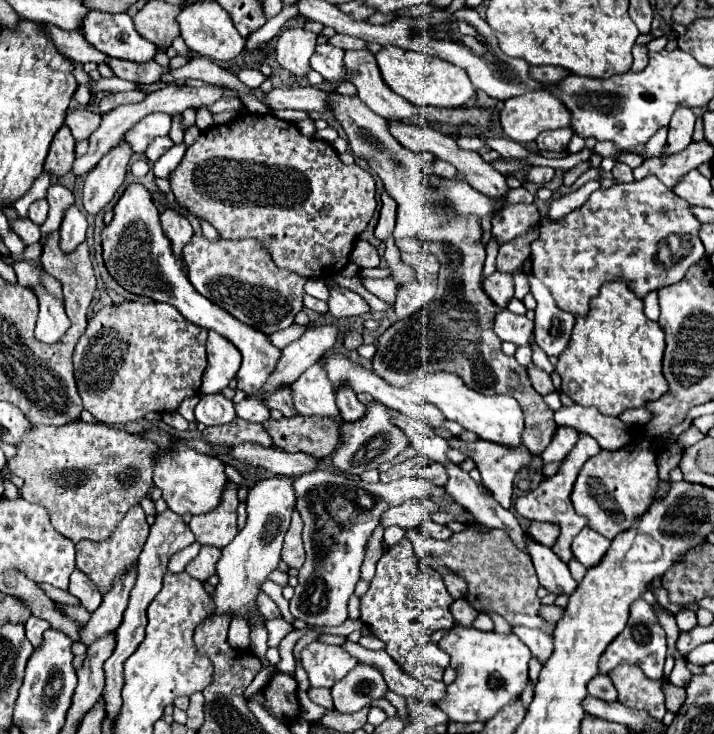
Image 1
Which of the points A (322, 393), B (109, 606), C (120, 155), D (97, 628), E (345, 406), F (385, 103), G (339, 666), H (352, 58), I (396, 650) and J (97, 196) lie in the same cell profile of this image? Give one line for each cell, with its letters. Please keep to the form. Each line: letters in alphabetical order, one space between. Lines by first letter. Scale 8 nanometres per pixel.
A
B D
C J
E
F H
G
I

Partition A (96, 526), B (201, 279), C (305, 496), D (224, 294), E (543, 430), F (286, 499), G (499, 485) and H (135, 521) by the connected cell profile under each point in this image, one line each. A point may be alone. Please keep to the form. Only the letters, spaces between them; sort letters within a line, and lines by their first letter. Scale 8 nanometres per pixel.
A
B D
C
E
F
G
H

